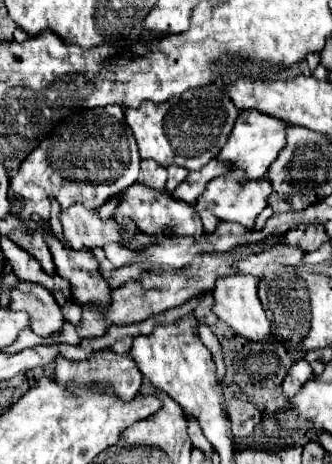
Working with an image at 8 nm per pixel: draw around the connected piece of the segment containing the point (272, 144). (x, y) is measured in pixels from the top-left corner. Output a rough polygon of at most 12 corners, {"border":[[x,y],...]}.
{"border":[[241,111],[217,161],[253,181],[285,141],[285,121]]}

